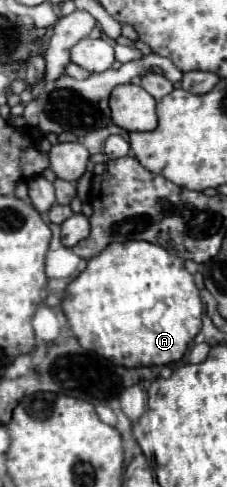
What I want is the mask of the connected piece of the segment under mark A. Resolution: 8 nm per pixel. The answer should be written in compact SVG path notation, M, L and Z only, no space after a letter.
M147 241L111 243L103 249L103 253L89 259L85 271L65 289L61 309L81 347L95 351L113 365L121 367L151 367L179 361L189 343L201 331L203 317L199 289L195 287L193 275L185 269L183 259L169 253L161 245Z

